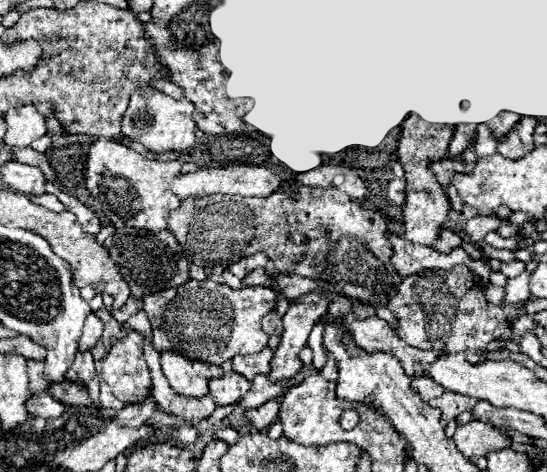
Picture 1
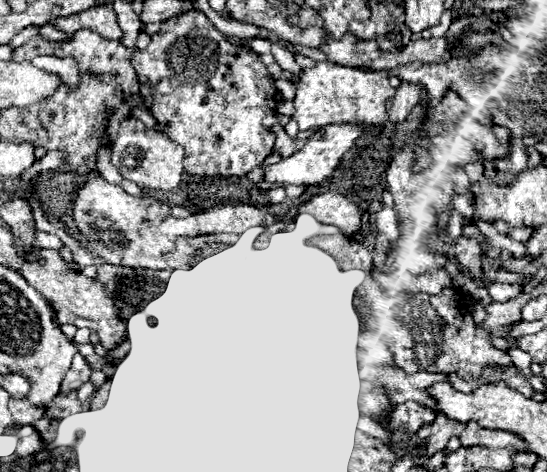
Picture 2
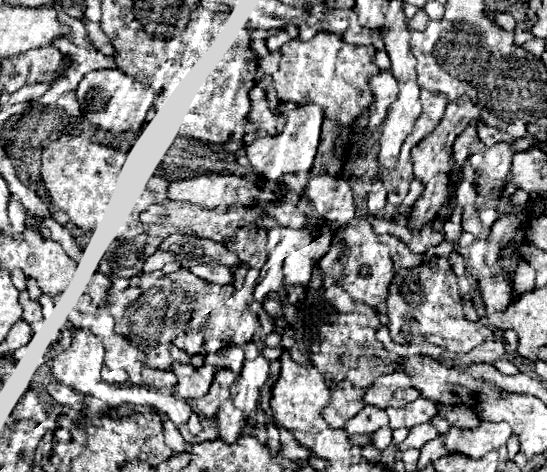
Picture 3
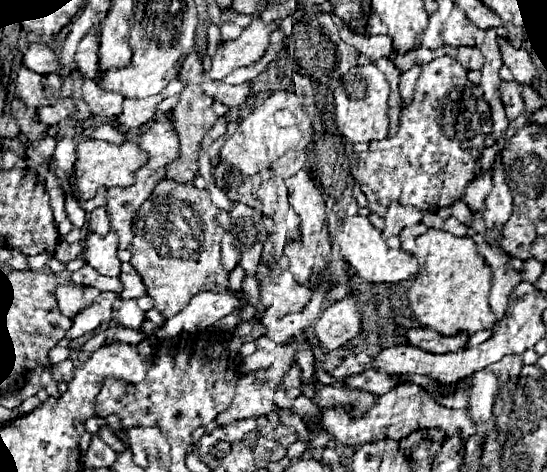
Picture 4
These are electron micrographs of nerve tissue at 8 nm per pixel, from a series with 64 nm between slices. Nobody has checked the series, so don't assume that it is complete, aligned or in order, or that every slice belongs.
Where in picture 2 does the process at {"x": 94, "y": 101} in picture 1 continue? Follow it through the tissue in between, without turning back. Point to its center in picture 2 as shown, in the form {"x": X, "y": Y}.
{"x": 81, "y": 121}

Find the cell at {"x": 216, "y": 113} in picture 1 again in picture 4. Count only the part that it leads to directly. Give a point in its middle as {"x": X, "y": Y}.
{"x": 428, "y": 163}

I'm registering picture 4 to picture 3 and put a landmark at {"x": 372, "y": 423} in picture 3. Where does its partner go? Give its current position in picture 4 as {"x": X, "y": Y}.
{"x": 114, "y": 443}

